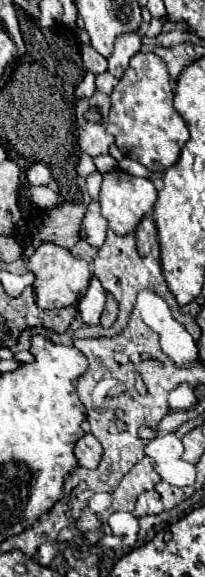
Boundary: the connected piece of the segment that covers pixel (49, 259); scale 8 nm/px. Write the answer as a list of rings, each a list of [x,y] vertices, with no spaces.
[[[43,243],[29,259],[27,267],[37,275],[35,281],[35,293],[37,293],[37,307],[39,309],[57,309],[57,307],[69,307],[79,291],[85,291],[91,279],[89,263],[83,259],[77,259],[69,253],[69,249],[57,247],[55,243]]]

